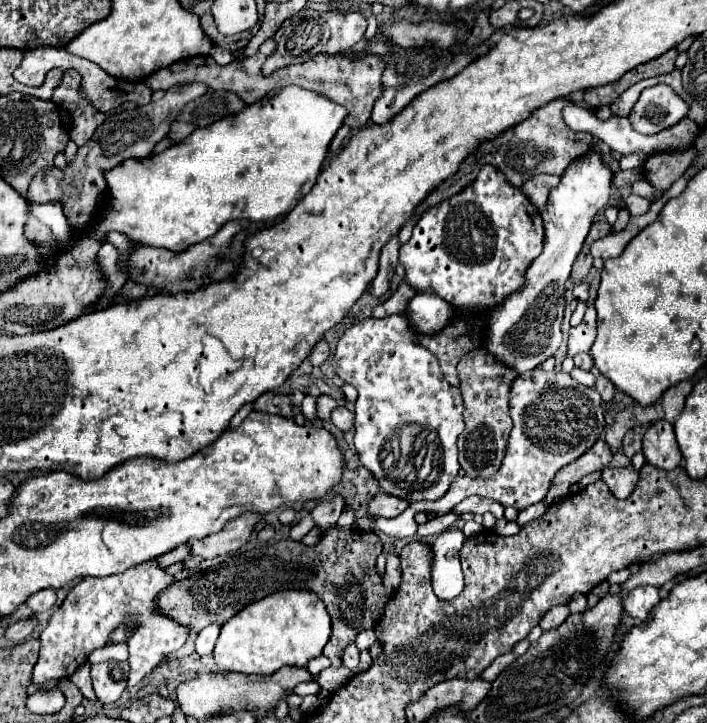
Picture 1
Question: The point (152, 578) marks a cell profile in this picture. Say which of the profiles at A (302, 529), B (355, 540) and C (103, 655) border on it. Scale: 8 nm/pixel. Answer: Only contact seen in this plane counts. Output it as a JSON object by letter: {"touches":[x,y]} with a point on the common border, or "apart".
{"A":"apart","B":{"touches":[166,613]},"C":{"touches":[93,650]}}

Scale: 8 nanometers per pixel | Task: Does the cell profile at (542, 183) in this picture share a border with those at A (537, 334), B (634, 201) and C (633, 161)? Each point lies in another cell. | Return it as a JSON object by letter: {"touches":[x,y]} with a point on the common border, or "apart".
{"A":{"touches":[549,192]},"B":"apart","C":"apart"}

